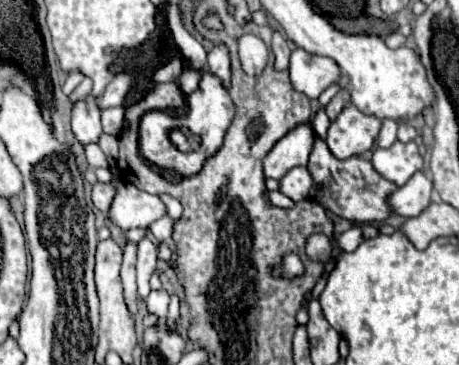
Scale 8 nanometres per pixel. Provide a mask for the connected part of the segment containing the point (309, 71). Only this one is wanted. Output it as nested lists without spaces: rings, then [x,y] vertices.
[[[296,47],[290,55],[290,81],[296,91],[318,99],[326,87],[340,79],[340,67],[332,57],[312,55]]]

